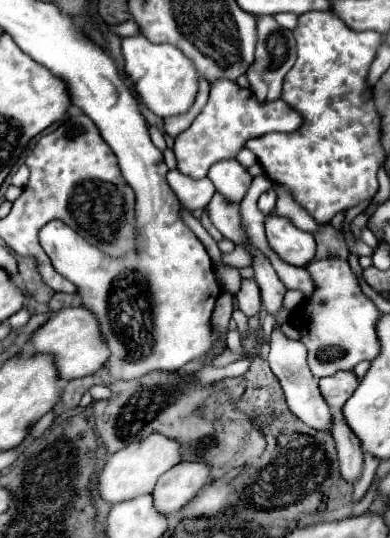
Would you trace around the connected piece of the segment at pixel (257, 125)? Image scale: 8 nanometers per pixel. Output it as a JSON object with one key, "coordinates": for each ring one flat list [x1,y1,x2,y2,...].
{"coordinates":[[219,78,211,82,209,102,203,112,185,132,181,132,181,136,175,138,173,150,177,156,177,170,195,180,205,178,215,162,223,158,235,158,247,140,267,132,295,132,301,124,303,116,287,102,275,100,273,104,257,104,257,98,253,92,249,92,249,88,241,88,233,80]]}

